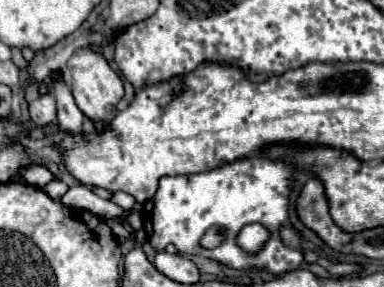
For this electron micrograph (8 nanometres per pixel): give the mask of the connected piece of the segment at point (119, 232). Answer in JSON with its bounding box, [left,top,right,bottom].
[106,219,134,242]

